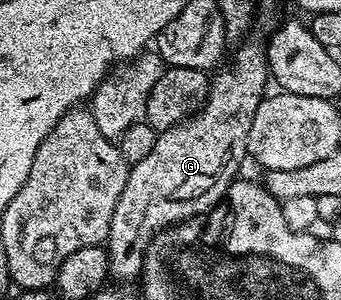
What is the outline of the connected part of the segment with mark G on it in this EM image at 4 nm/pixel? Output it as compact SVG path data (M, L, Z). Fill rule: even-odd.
M246 40L234 50L237 51L233 54L233 63L226 70L218 69L212 75L209 94L200 110L184 122L160 131L155 140L155 148L151 148L151 152L147 152L143 160L130 165L127 184L123 184L123 196L119 196L119 204L115 204L115 212L111 214L107 239L109 278L117 281L114 283L129 284L132 278L134 281L141 273L145 254L152 246L154 238L180 222L196 219L193 218L196 214L208 215L225 197L230 184L238 177L237 169L240 168L241 161L246 161L247 158L251 120L255 120L255 112L267 94L265 85L270 85L271 79L266 47L261 42L259 44Z

